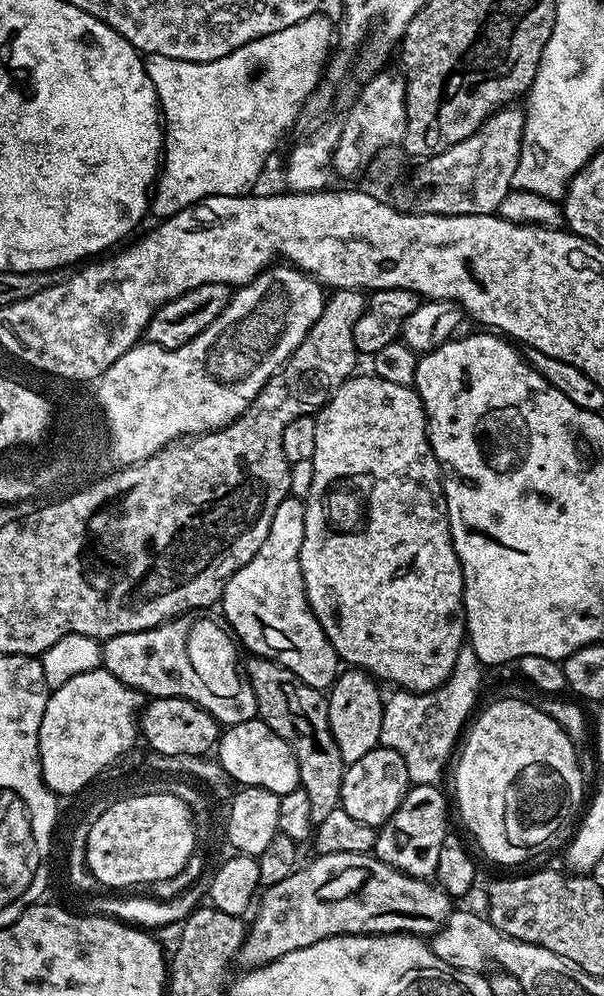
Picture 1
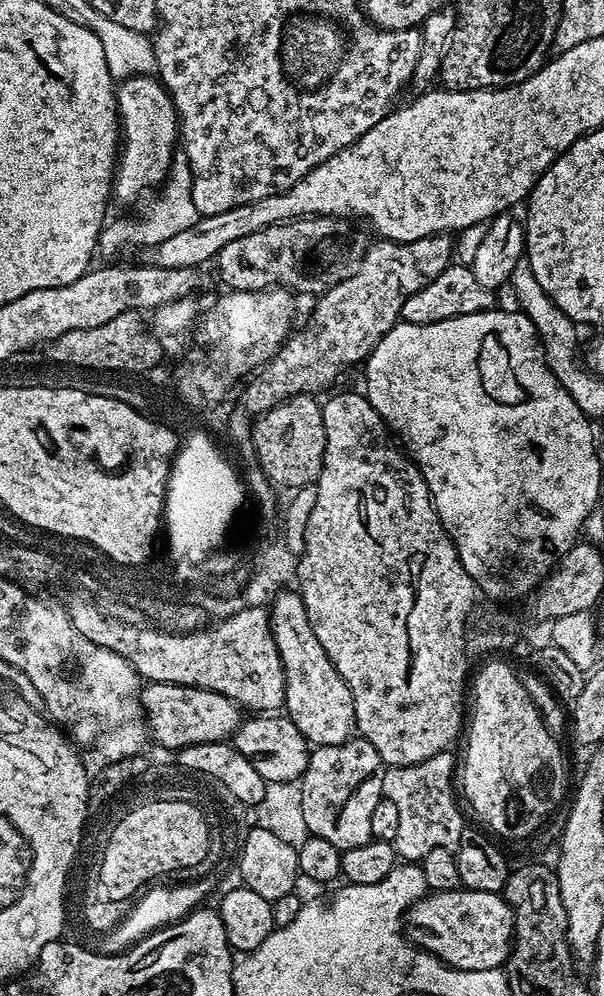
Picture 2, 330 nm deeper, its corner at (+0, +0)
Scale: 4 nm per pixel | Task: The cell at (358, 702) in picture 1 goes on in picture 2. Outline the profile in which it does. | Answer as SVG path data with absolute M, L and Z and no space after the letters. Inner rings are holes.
M349 738L341 744L313 747L308 765L298 783L302 792L302 813L311 835L326 838L338 849L366 846L373 840L370 817L381 800L379 779L385 769L384 760L363 738Z

